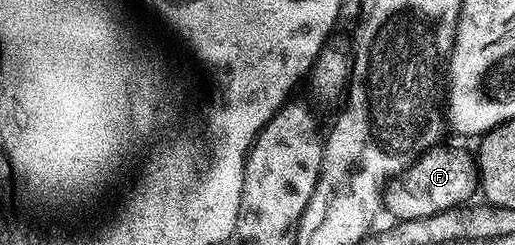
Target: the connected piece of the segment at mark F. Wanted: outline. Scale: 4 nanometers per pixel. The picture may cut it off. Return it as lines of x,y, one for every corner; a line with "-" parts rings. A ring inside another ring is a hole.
437,147
424,153
402,175
399,187
395,191
390,189
385,192
383,208
386,213
391,214
393,220
405,221
437,216
438,211
450,209
462,202
465,204
470,199
468,197
472,193
475,194
478,187
478,171
473,158
469,154
455,155
444,148

